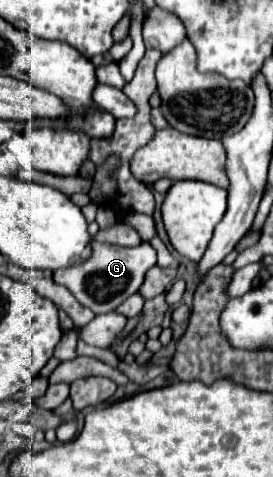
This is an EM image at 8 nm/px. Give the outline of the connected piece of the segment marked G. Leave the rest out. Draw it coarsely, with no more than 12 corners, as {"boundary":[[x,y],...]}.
{"boundary":[[102,245],[54,281],[96,315],[136,293],[156,251]]}

